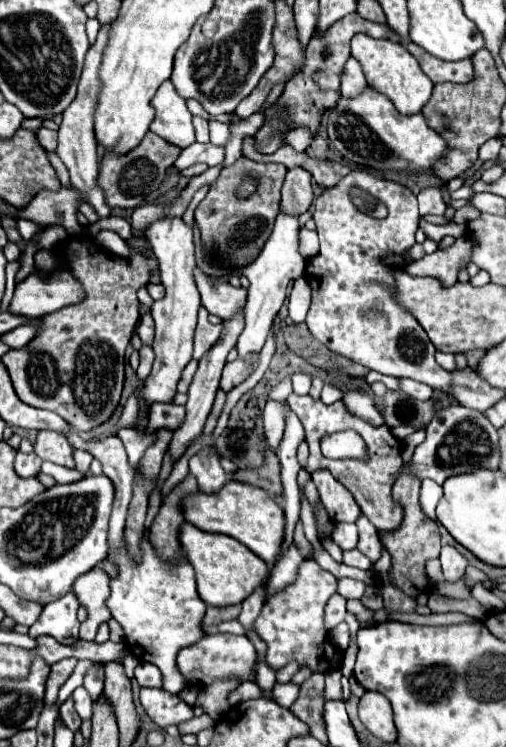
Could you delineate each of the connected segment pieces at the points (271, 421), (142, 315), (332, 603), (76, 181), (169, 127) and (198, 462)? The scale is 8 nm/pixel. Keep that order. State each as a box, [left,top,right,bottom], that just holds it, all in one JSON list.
[[263,400,289,450],[137,304,153,344],[325,594,345,632],[57,26,111,218],[151,80,195,148],[189,448,229,492]]

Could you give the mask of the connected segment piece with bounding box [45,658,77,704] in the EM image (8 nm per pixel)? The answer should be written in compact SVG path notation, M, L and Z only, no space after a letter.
M75 658L61 660L61 662L55 662L55 664L53 664L51 674L49 674L49 678L47 678L45 704L55 704L55 700L57 700L57 692L59 692L59 688L65 684L65 680L71 676L75 664L77 664Z

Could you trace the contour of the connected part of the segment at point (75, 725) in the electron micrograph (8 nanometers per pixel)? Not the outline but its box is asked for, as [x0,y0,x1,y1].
[61,698,81,730]

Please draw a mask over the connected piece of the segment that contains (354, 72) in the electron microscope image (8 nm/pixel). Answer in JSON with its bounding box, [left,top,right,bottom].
[341,56,367,96]

